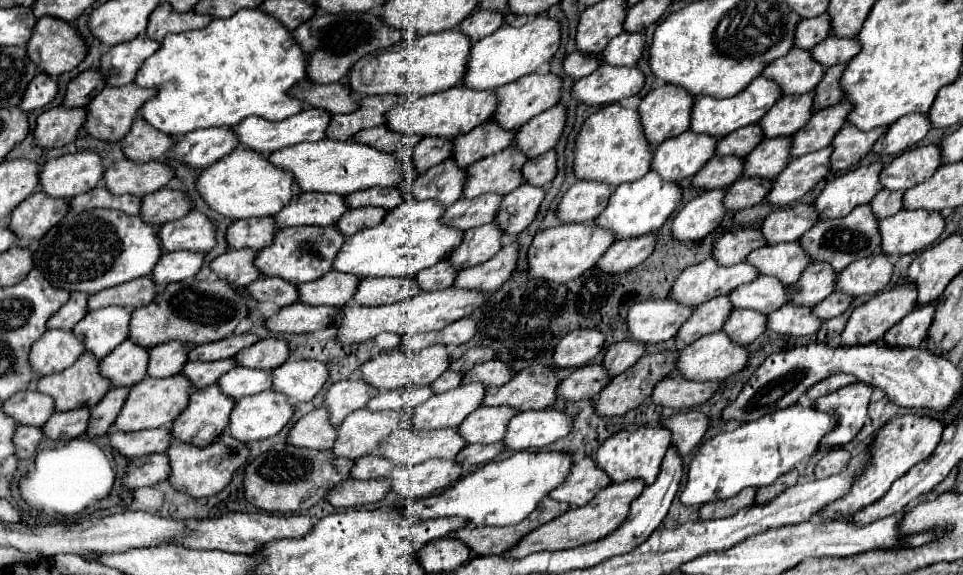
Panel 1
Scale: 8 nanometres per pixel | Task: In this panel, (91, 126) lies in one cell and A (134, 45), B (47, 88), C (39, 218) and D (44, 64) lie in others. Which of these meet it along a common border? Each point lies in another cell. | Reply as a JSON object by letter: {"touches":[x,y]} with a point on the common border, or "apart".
{"A":{"touches":[120,85]},"B":"apart","C":"apart","D":"apart"}

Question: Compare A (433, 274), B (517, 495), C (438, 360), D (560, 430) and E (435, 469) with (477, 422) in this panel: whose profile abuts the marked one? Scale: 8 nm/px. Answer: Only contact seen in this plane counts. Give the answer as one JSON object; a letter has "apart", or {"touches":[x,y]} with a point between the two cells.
{"A":"apart","B":"apart","C":"apart","D":{"touches":[508,424]},"E":"apart"}

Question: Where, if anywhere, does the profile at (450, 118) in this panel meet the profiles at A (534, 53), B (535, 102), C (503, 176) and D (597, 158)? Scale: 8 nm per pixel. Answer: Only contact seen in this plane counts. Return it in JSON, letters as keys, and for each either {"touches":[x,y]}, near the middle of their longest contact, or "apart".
{"A":{"touches":[476,89]},"B":{"touches":[497,104]},"C":"apart","D":"apart"}

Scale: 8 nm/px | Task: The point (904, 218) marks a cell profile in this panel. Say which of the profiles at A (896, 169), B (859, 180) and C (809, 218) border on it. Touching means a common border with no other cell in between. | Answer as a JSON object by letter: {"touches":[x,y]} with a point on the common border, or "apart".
{"A":"apart","B":"apart","C":"apart"}

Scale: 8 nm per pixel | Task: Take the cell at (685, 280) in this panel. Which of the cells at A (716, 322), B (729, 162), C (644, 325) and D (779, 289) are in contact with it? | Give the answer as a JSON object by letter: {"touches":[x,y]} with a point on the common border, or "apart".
{"A":{"touches":[711,299]},"B":"apart","C":{"touches":[681,302]},"D":{"touches":[744,283]}}

